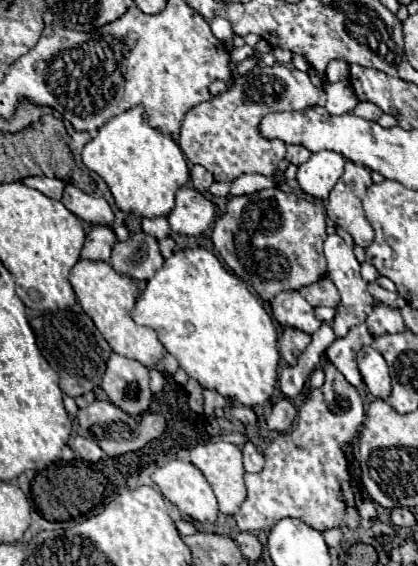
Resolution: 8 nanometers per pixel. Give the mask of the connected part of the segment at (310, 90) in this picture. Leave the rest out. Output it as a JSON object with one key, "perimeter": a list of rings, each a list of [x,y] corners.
{"perimeter":[[[274,63],[272,67],[254,67],[234,81],[228,91],[188,111],[178,143],[186,159],[202,165],[216,181],[230,183],[244,173],[272,177],[278,163],[284,159],[286,145],[282,141],[266,141],[260,137],[260,117],[270,111],[300,111],[314,105],[324,105],[324,89],[314,87],[308,73],[282,63]]]}

